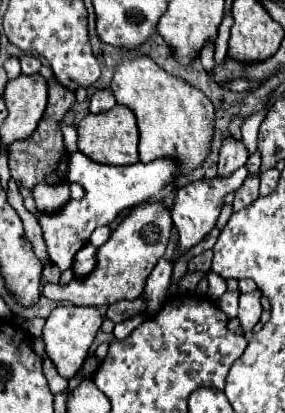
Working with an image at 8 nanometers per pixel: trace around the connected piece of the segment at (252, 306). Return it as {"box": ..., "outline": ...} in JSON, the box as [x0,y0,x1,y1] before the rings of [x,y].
{"box":[238,289,262,333],"outline":[[[258,289],[254,293],[242,293],[240,295],[238,319],[240,319],[240,323],[242,323],[242,327],[244,327],[246,333],[250,333],[252,327],[260,321],[260,315],[262,315],[260,297],[262,297],[262,293]]]}

